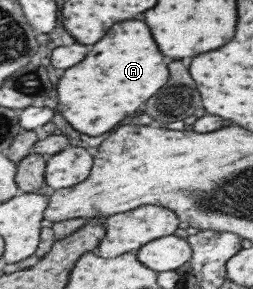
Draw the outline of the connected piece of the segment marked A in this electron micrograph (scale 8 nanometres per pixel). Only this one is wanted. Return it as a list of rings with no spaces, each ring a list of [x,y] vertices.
[[[125,20],[111,26],[79,64],[63,72],[55,88],[57,110],[77,132],[99,136],[133,114],[165,80],[165,58],[159,54],[149,28],[139,20]]]

